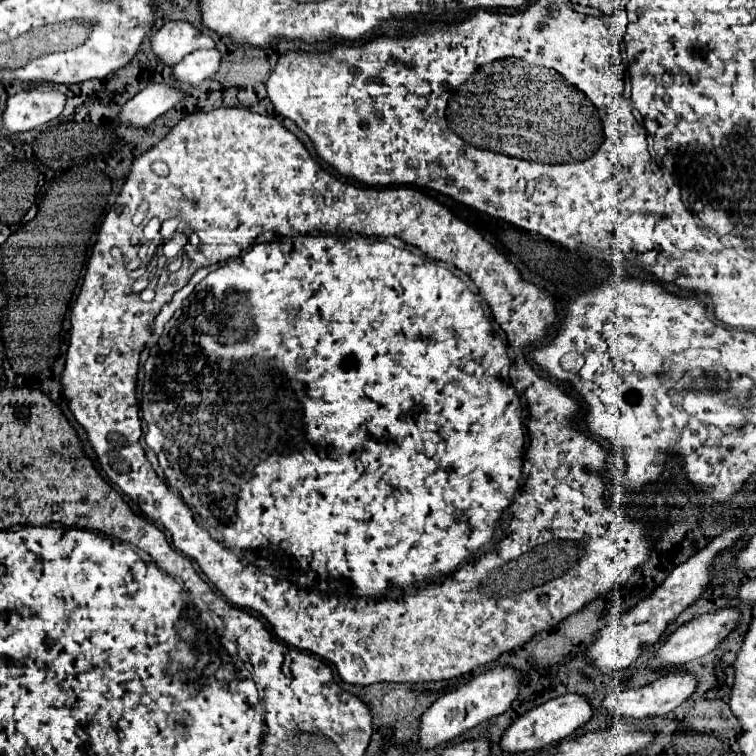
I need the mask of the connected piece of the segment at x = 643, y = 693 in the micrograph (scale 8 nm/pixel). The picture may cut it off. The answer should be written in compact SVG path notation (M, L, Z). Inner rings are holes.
M663 674L659 680L655 680L649 686L643 688L629 688L623 692L611 692L605 696L605 700L601 702L601 706L605 708L605 716L617 714L625 720L633 720L633 722L647 722L655 716L665 716L671 710L675 710L683 700L687 700L691 694L695 692L695 678L689 674Z

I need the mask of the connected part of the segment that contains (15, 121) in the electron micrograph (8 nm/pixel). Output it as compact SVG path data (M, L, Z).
M49 86L17 92L7 100L7 108L1 116L3 130L13 136L35 130L63 112L65 96Z

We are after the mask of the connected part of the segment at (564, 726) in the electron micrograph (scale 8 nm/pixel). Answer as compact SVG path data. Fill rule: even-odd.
M565 694L559 698L553 698L529 712L525 712L523 716L519 716L501 736L499 748L503 752L509 754L517 754L517 752L529 752L529 750L545 750L551 744L561 742L563 738L567 738L569 734L573 734L579 726L583 726L589 718L593 716L591 706L587 702L587 698L577 696L577 694Z

